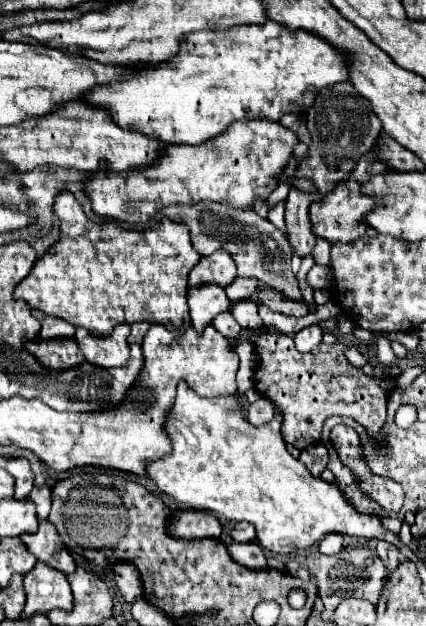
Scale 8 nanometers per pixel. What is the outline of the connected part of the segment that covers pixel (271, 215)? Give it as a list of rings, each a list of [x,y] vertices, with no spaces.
[[[285,201],[279,202],[274,208],[268,212],[268,220],[280,229],[285,236],[287,236],[287,231],[285,227]]]

